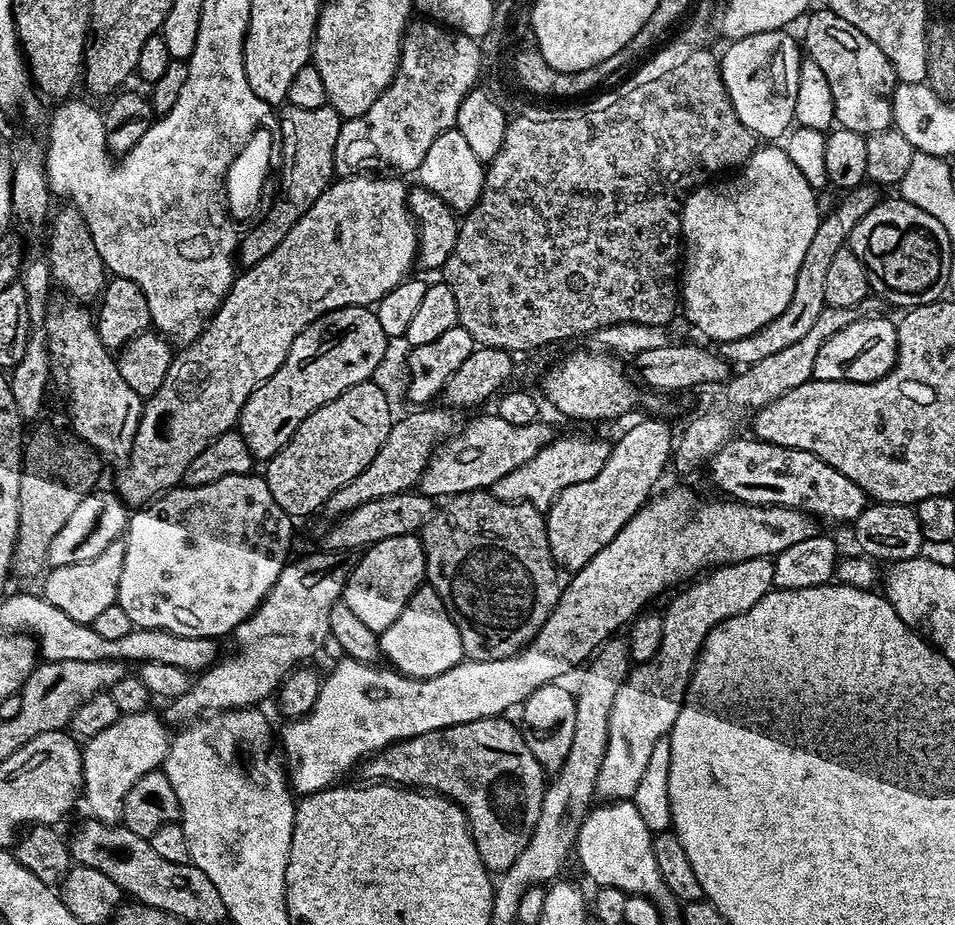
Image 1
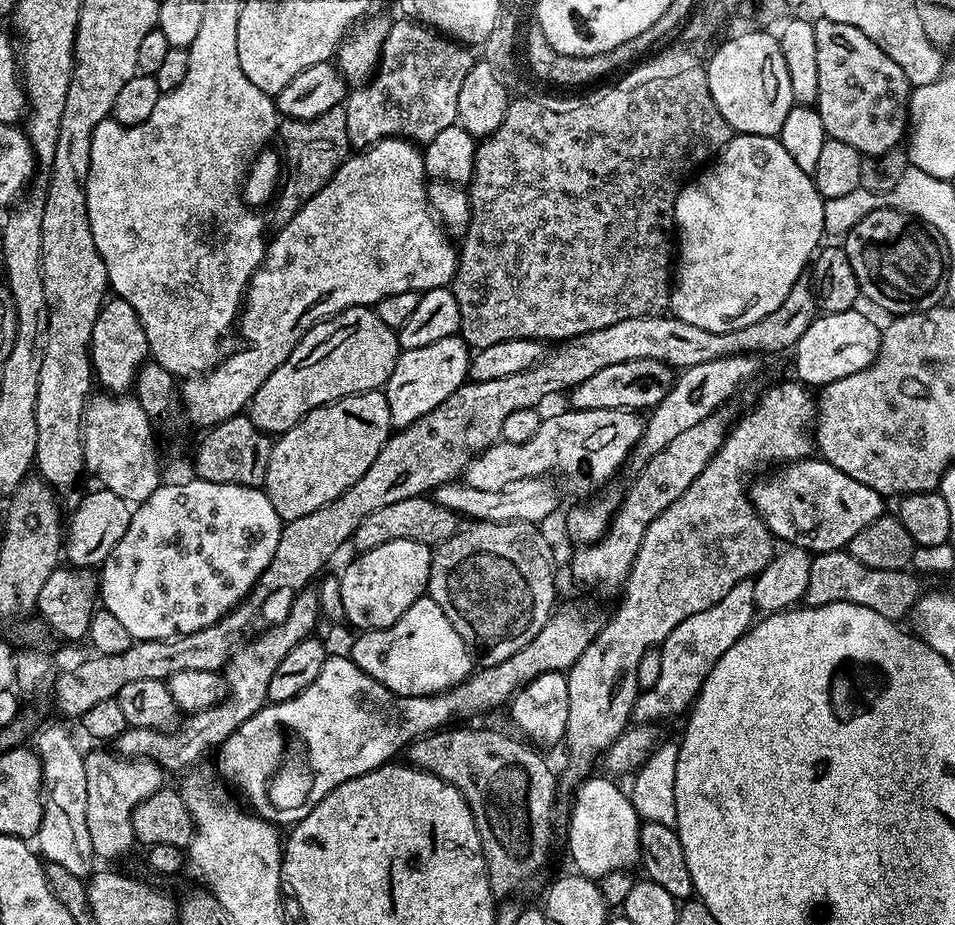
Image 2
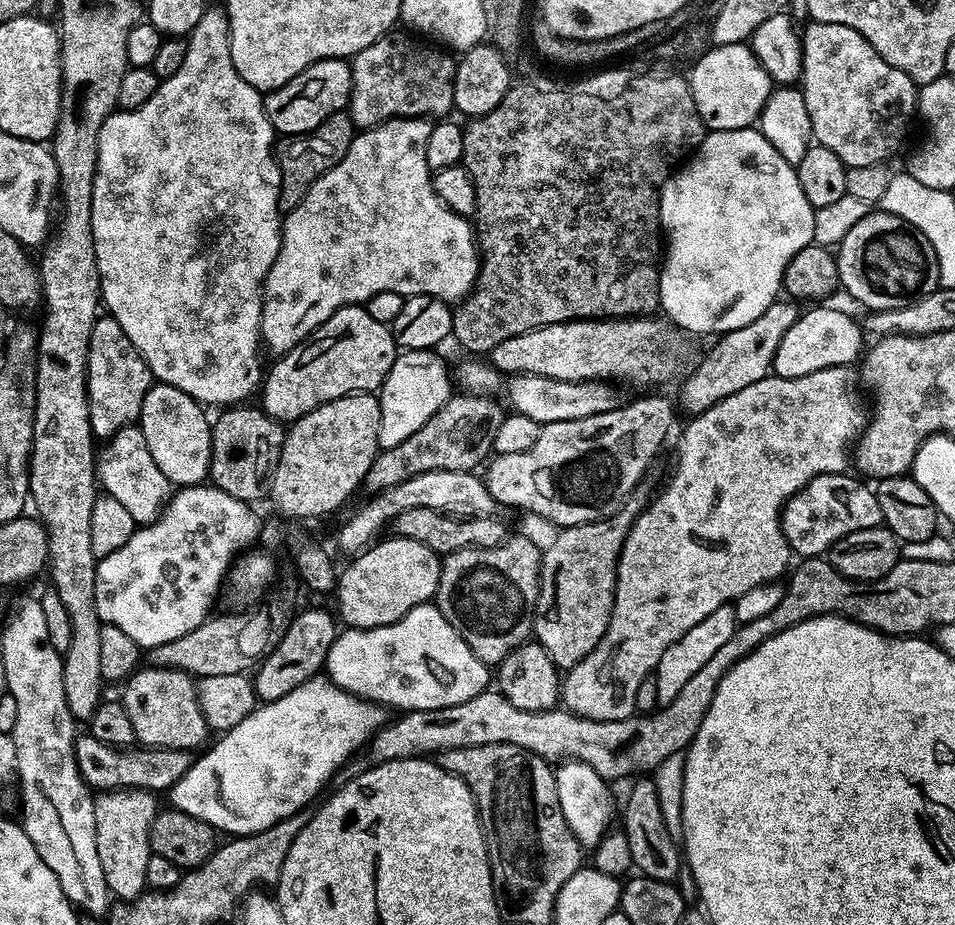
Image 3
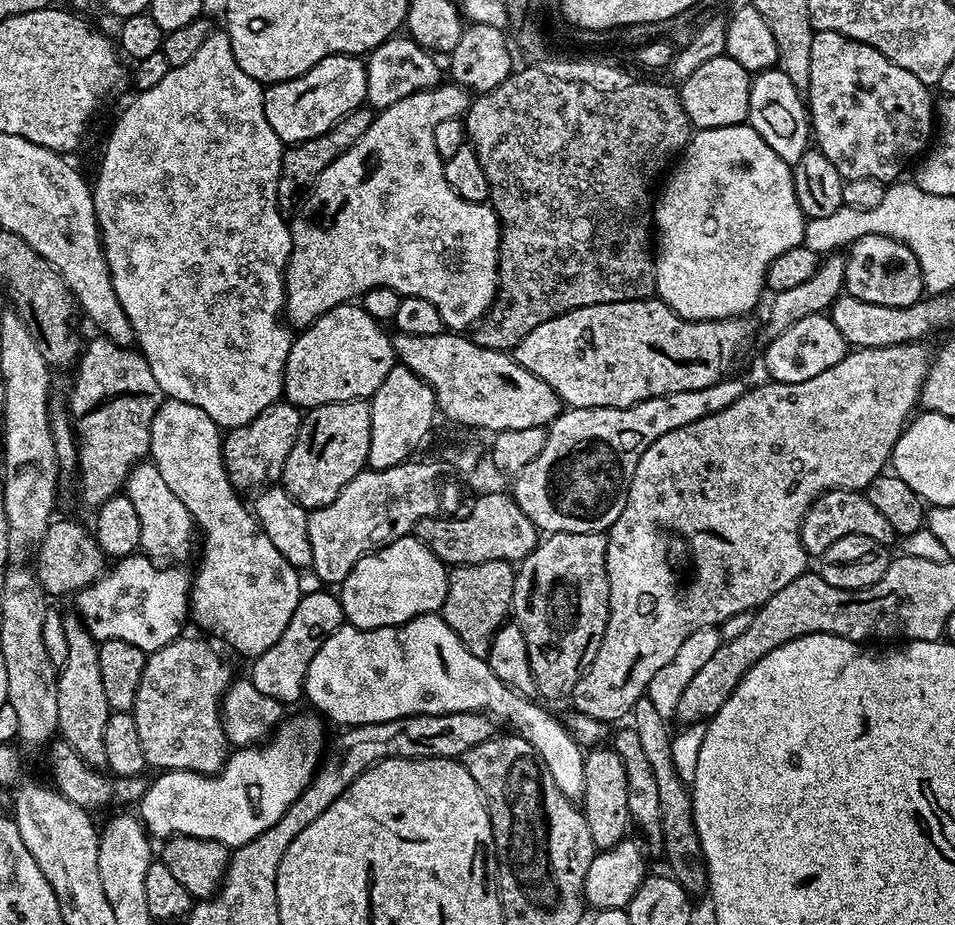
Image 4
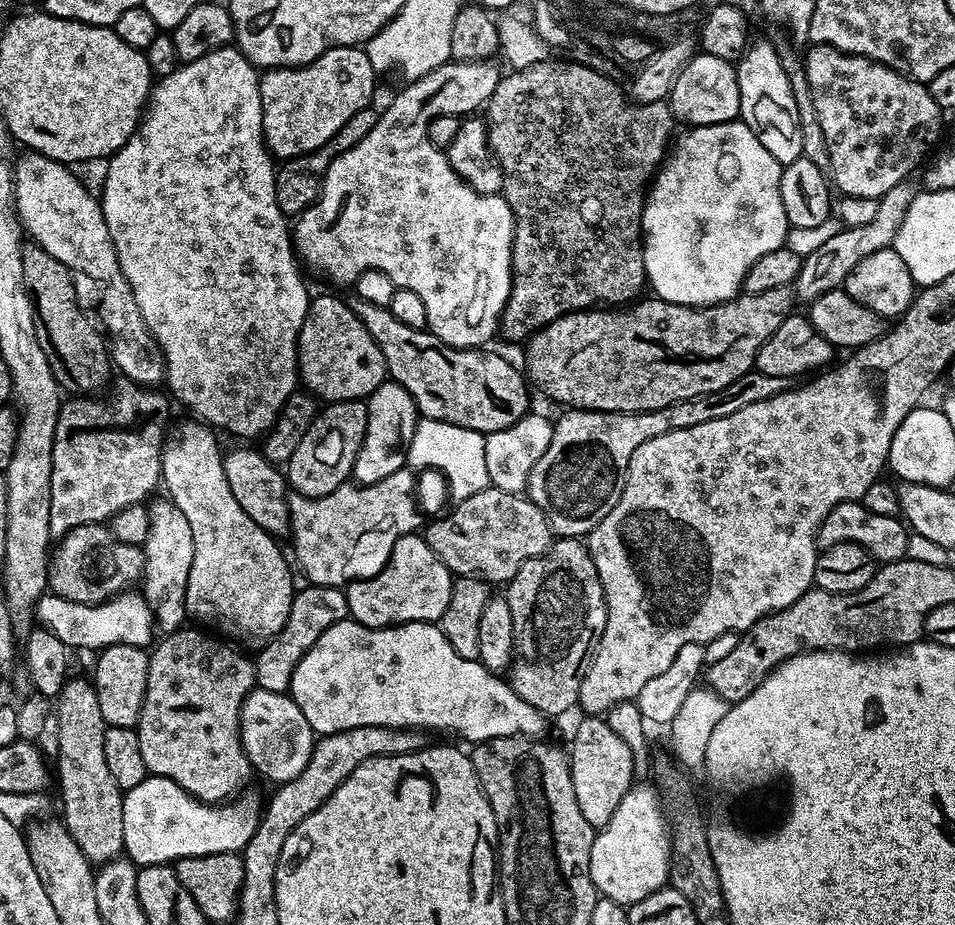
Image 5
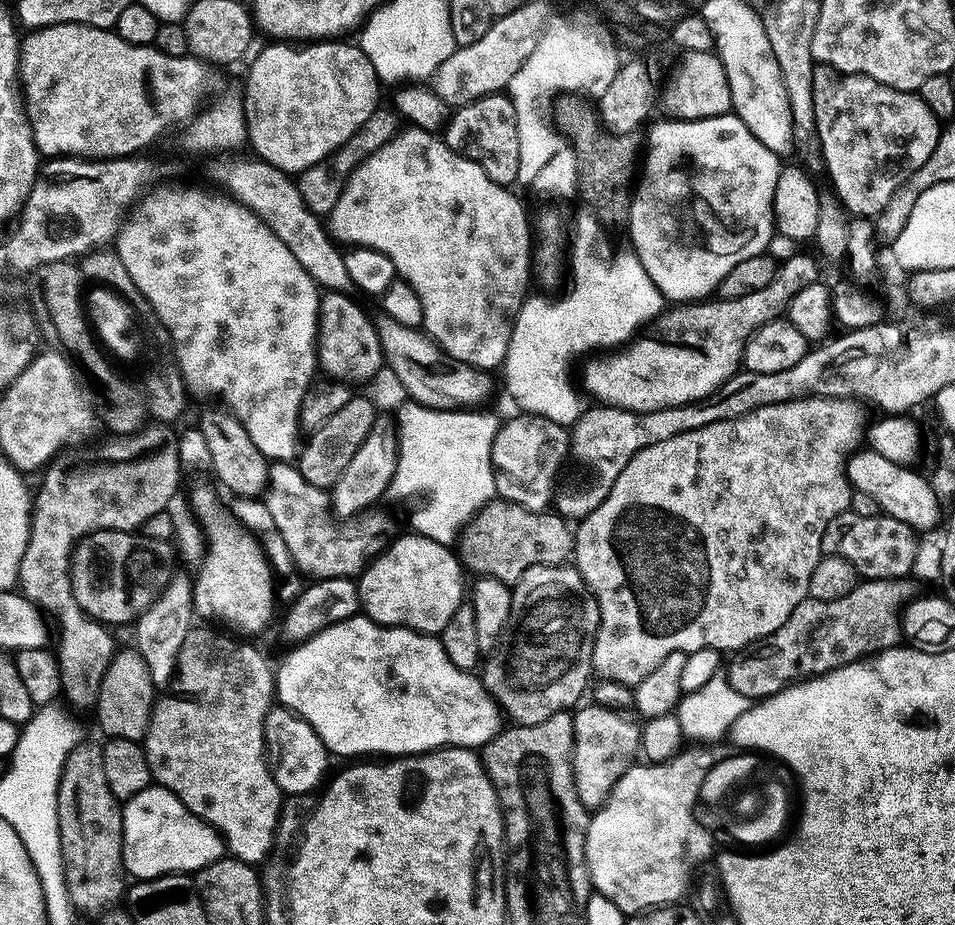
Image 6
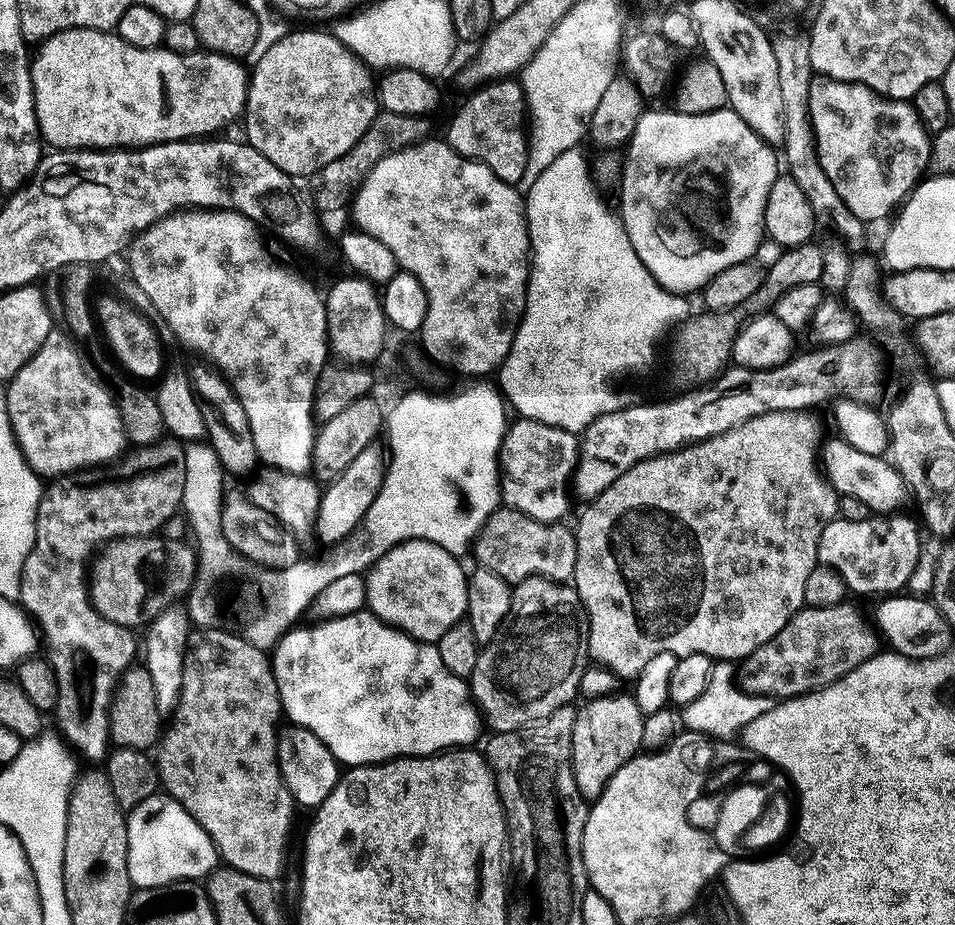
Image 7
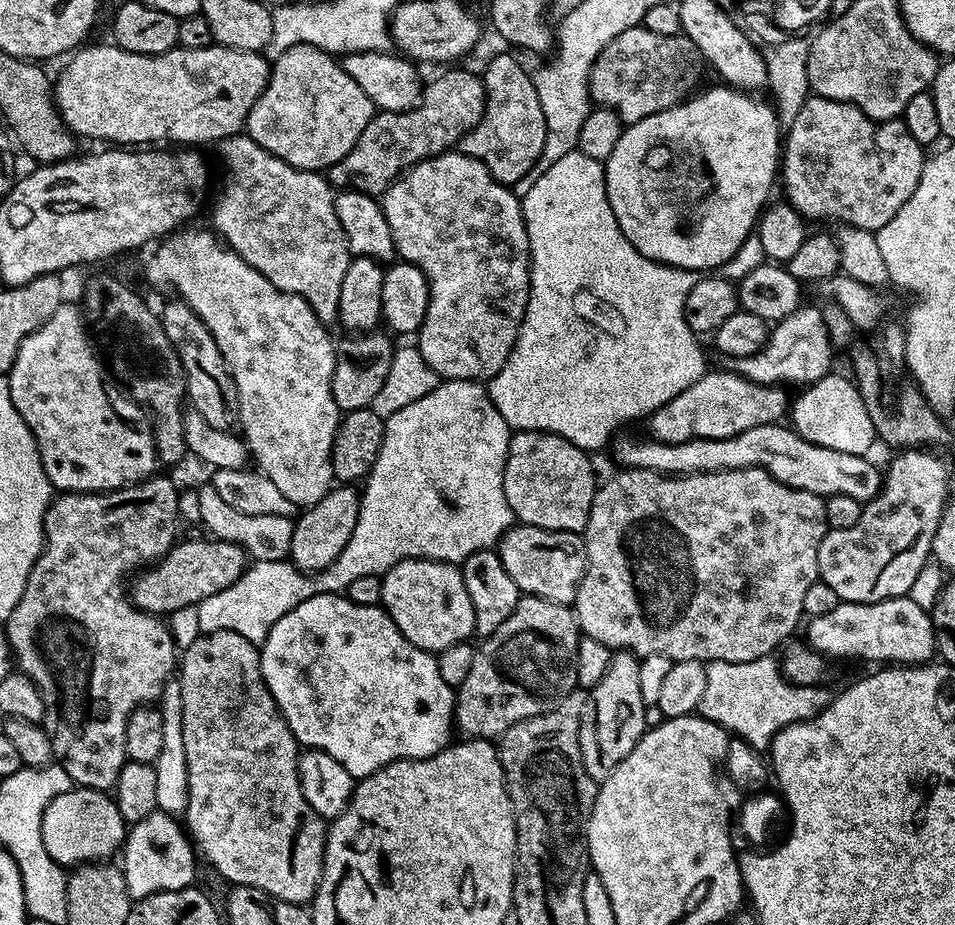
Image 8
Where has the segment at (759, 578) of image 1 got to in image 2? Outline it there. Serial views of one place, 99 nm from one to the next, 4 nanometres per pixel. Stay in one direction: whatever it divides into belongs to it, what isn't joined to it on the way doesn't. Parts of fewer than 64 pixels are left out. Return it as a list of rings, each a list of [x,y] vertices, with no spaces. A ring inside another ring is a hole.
[[[740,580],[714,606],[702,610],[698,614],[690,614],[659,645],[662,658],[662,670],[659,671],[658,682],[648,691],[641,691],[632,707],[632,715],[640,722],[657,722],[668,720],[671,716],[687,713],[691,709],[696,696],[704,685],[704,677],[709,670],[742,638],[742,634],[752,627],[757,619],[756,602],[754,600],[753,581]]]

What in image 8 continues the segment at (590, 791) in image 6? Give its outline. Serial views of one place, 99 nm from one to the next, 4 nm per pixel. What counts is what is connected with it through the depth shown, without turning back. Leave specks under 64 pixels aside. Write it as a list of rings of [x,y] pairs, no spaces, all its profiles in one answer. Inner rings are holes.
[[[617,651],[610,666],[606,666],[606,674],[602,674],[602,682],[587,689],[588,701],[580,723],[582,766],[586,766],[586,774],[598,782],[604,781],[644,737],[646,705],[638,683],[640,662],[641,657],[635,656],[633,652]]]

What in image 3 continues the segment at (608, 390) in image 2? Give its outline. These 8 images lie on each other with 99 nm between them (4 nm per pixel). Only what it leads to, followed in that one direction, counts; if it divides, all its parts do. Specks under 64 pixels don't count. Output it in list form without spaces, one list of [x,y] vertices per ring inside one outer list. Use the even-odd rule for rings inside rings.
[[[468,358],[465,364],[455,365],[454,380],[460,384],[465,393],[473,396],[489,395],[499,397],[499,392],[504,388],[503,403],[509,404],[511,411],[518,416],[534,418],[540,425],[553,424],[554,422],[574,422],[578,418],[590,418],[594,414],[606,414],[610,410],[621,407],[622,400],[616,397],[616,392],[611,383],[603,380],[555,380],[545,376],[508,376],[493,368],[491,363],[484,364],[480,358]]]

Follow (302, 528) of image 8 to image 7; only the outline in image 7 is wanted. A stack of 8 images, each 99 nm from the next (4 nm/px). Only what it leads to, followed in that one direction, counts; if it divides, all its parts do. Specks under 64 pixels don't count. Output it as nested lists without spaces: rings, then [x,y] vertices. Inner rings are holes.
[[[371,444],[366,450],[362,450],[362,454],[358,454],[358,458],[354,458],[354,462],[350,462],[350,466],[346,466],[337,480],[331,481],[323,489],[314,517],[314,529],[316,528],[316,536],[324,546],[340,543],[364,521],[366,510],[370,510],[370,502],[374,502],[384,481],[385,467],[386,456],[381,445]]]

